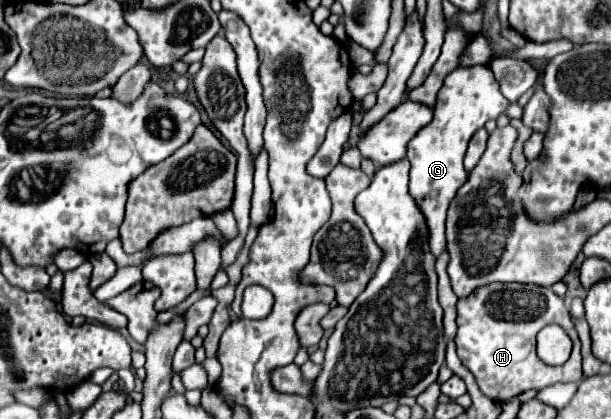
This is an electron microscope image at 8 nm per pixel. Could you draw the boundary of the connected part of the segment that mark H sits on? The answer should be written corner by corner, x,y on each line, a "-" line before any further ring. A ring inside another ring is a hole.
525,283
509,285
483,285
473,291
473,295
459,299
457,303
457,355
461,363
473,373
481,393
491,401
505,403
525,391
539,391
555,383
577,383
581,379
581,341
571,323
571,315
561,297
551,289
-
557,323
561,325
573,341
571,357
559,365
545,365
535,353
535,337
545,327

